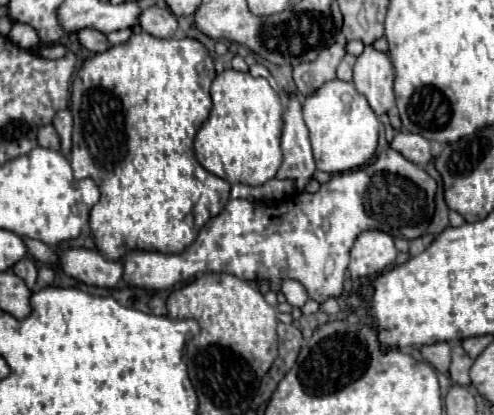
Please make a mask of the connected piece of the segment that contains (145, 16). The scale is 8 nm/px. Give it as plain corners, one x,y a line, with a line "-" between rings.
153,6
143,10
143,14
139,16
139,28
157,38
173,38
177,34
179,24
171,10

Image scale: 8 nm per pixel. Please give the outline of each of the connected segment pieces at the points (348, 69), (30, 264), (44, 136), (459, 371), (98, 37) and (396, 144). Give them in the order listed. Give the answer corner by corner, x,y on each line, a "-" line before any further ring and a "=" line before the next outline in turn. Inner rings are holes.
345,54
345,58
341,60
339,68
337,68
337,78
339,80
345,80
345,82
351,82
353,78
353,66
355,66
355,56
353,54
=
21,258
21,260
11,268
11,272
17,274
31,290
35,288
35,284
37,284
37,266
35,266
35,262
33,262
31,258
=
45,124
39,128
37,132
37,142
43,148
51,148
51,150
59,150
59,136
55,132
55,128
51,124
=
453,344
453,362
449,368
449,376
455,384
469,386
469,370
473,366
473,360
467,356
467,352
461,348
461,344
=
81,28
75,32
79,42
91,50
91,52
103,52
107,48
107,38
105,34
101,34
99,30
91,30
91,28
=
399,130
391,140
391,148
415,164
427,164
431,160
429,140
419,134
409,134
409,130

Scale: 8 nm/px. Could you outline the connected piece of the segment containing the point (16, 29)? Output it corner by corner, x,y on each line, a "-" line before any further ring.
19,22
13,24
13,28
11,28
11,32
9,32
9,40
15,42
17,46
25,48
25,50
31,50
31,48
37,48
37,46
39,46
39,36
37,36
37,32
35,32
31,26
19,24

